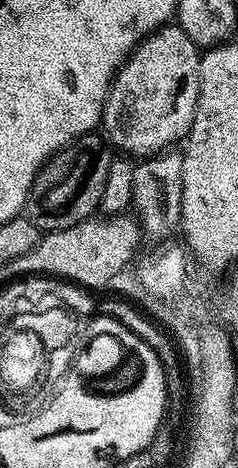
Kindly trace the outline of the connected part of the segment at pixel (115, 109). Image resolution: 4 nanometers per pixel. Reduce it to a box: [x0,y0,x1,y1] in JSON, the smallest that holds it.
[100,23,201,158]

